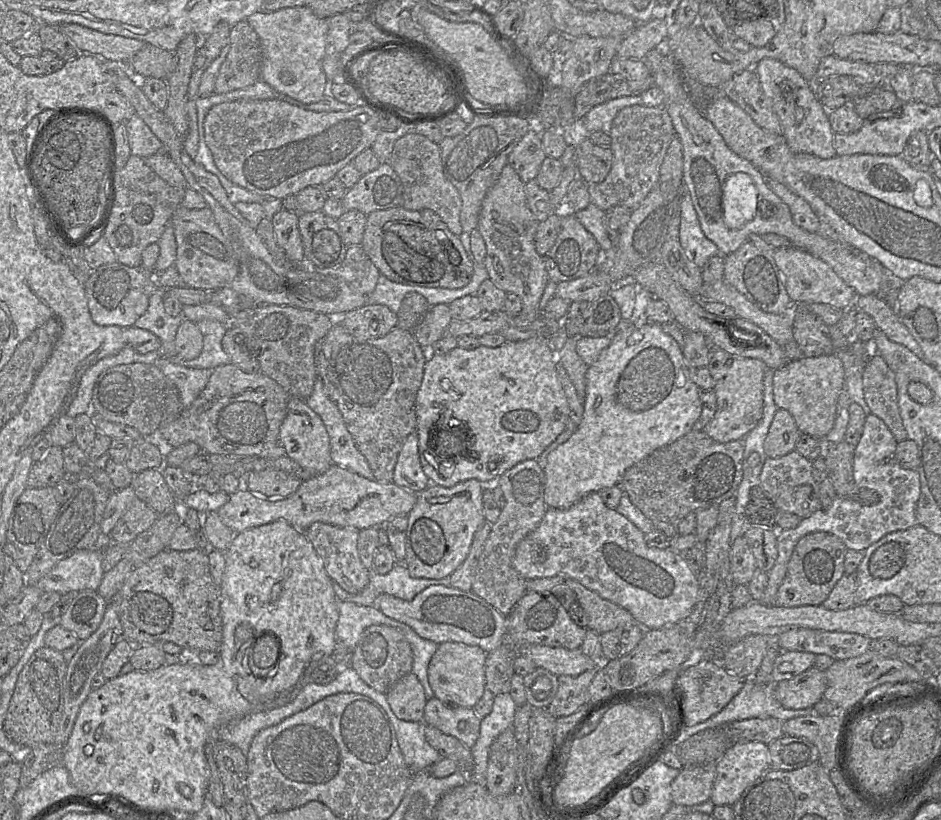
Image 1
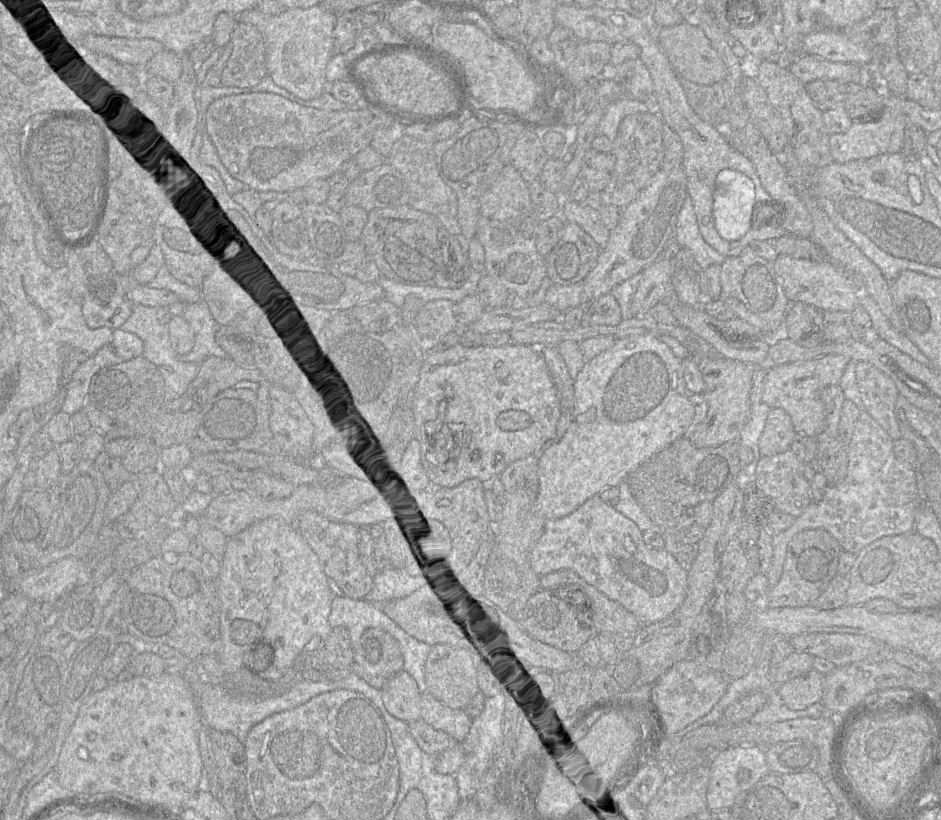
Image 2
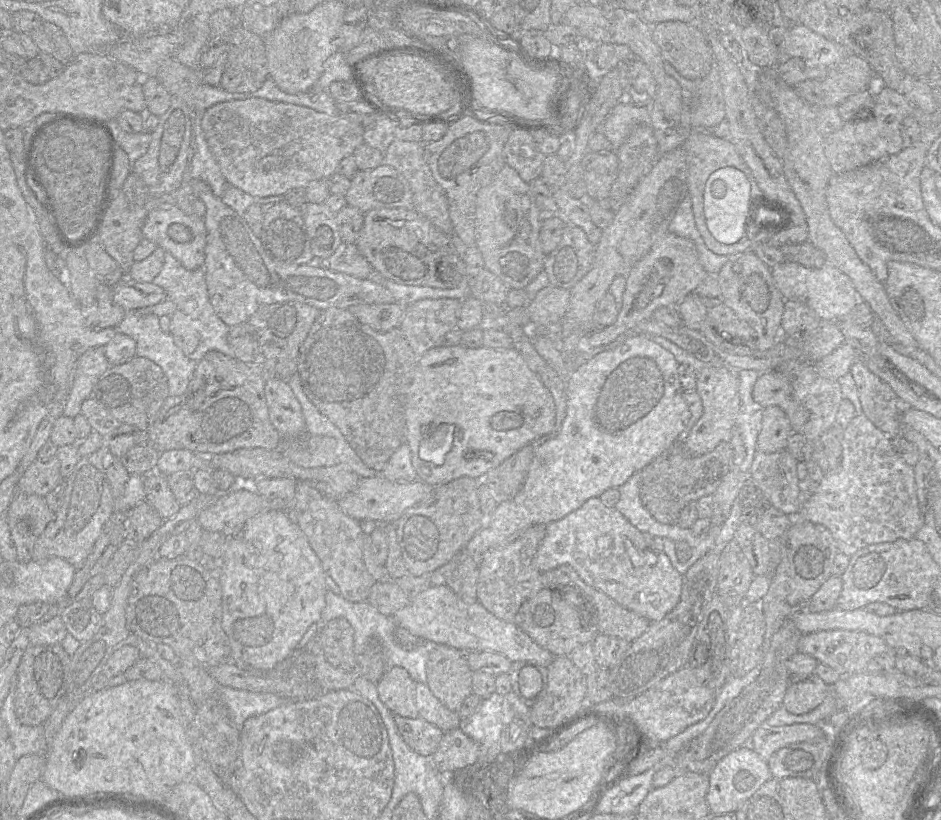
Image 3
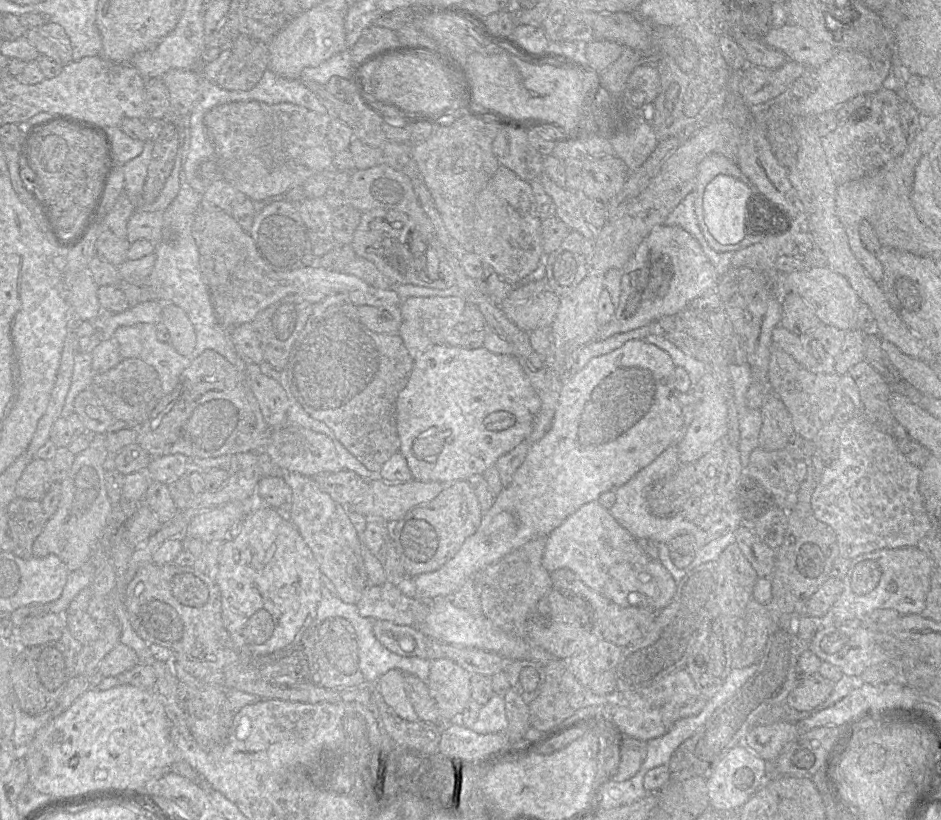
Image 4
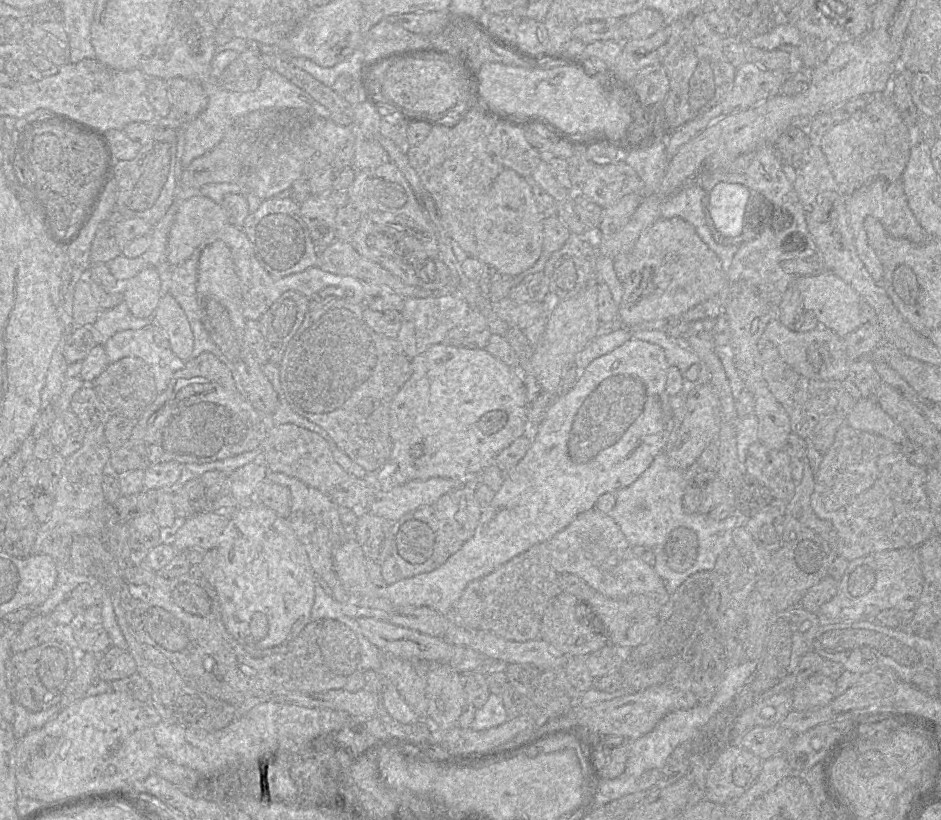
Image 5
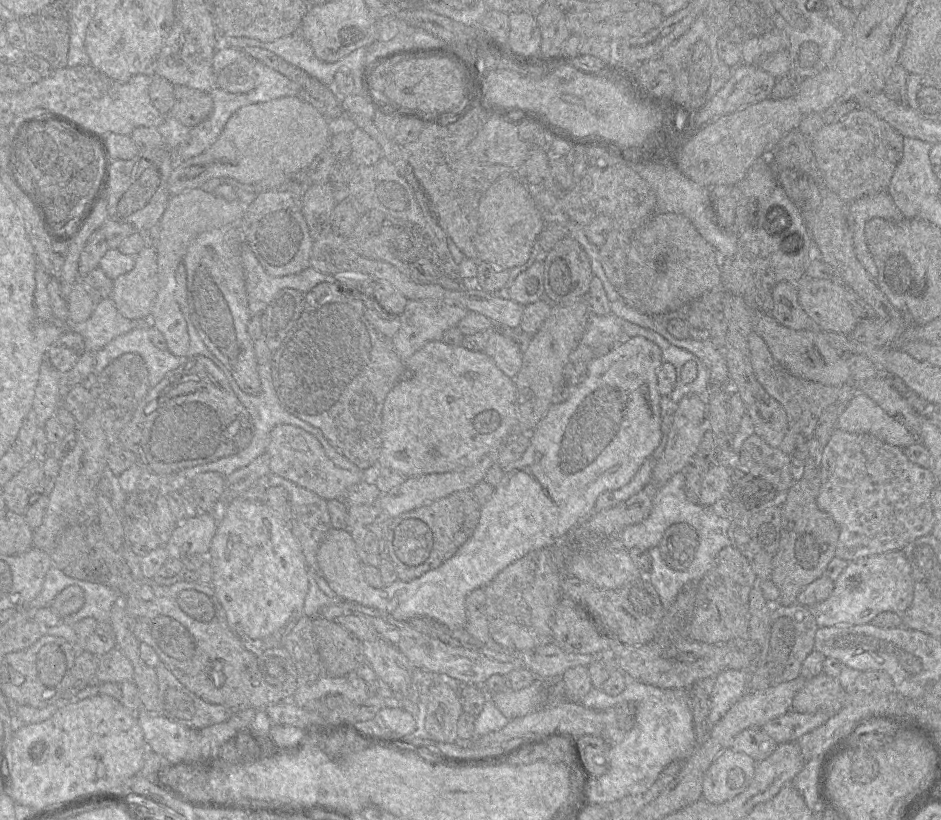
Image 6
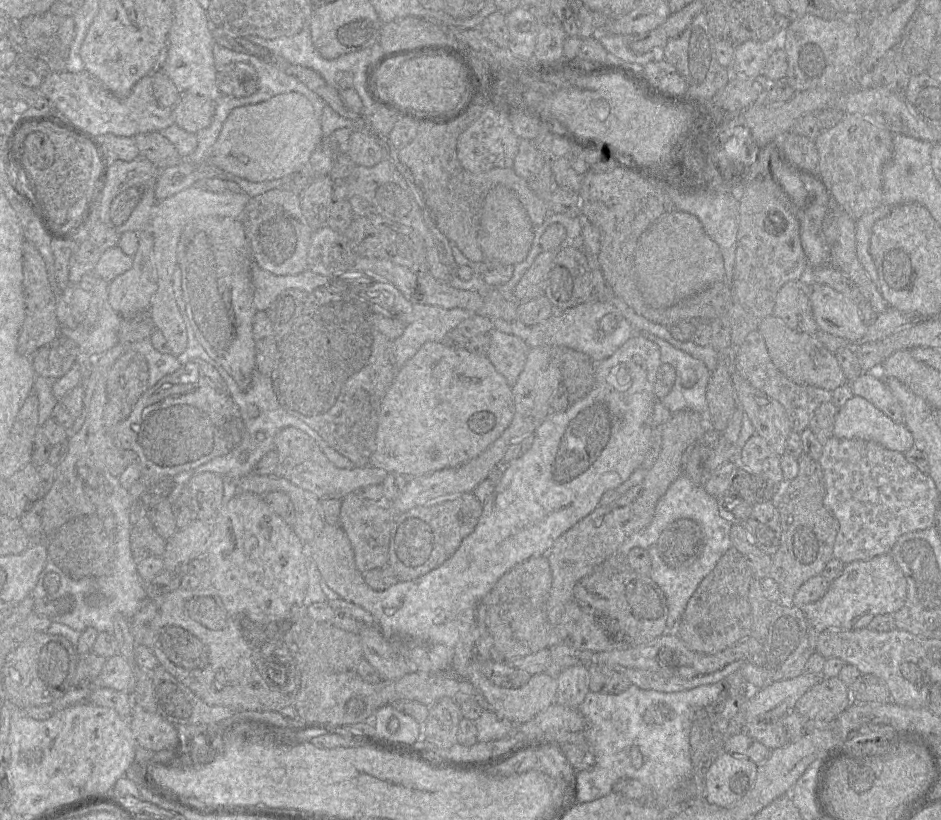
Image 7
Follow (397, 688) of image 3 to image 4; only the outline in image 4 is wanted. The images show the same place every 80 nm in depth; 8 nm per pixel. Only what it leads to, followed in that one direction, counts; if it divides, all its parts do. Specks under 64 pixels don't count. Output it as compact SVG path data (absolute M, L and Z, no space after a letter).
M392 669L382 675L377 681L377 689L382 694L385 703L402 719L415 722L419 719L404 687L404 673Z

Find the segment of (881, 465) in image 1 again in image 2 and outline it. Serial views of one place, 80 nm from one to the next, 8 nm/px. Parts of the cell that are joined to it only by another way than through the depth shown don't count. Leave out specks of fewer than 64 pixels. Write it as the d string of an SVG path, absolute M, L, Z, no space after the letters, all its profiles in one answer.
M866 411L860 412L847 444L849 466L845 481L841 485L829 485L821 501L812 501L788 529L772 534L773 556L766 573L769 588L780 580L789 542L803 530L824 529L839 542L843 551L854 554L878 539L914 530L916 475L914 468L897 459L893 444L894 440Z

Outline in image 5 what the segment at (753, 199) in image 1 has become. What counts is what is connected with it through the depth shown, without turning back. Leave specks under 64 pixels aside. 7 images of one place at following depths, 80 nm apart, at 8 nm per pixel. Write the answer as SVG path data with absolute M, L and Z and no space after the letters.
M718 183L706 194L706 221L716 239L736 238L744 231L751 190L738 183Z

